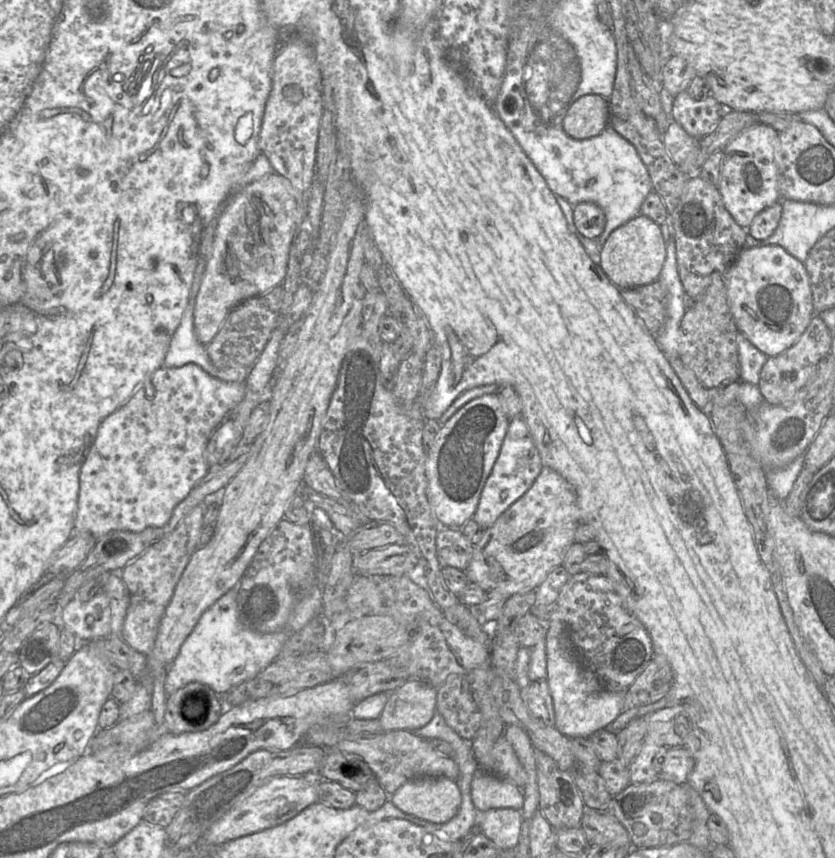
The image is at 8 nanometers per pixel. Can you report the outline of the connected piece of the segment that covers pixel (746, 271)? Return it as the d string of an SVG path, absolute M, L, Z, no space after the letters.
M778 245L743 248L726 272L725 286L739 332L768 357L791 347L815 315L804 263Z

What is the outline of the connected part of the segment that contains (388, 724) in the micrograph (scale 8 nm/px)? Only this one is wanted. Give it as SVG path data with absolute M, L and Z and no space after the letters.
M410 680L391 692L381 692L389 693L388 701L379 717L383 731L388 732L397 729L412 731L425 726L431 721L436 710L436 692L437 690L435 688L416 680Z

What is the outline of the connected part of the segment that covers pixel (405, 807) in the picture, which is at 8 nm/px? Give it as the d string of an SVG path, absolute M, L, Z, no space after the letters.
M447 777L410 780L389 799L402 812L433 823L452 819L462 801L456 782Z

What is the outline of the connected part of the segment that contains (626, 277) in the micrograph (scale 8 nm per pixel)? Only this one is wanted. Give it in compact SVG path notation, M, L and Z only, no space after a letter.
M638 214L609 236L601 248L600 266L619 289L630 289L658 280L666 257L666 245L660 225Z

